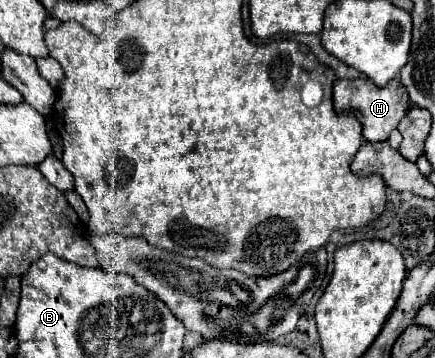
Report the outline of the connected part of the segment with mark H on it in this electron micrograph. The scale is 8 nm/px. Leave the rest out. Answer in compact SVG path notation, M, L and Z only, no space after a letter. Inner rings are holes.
M365 76L357 80L337 80L333 86L333 102L337 112L349 112L361 122L363 138L367 142L385 142L389 138L389 132L397 128L399 120L409 110L409 96L399 80L391 80L385 88L377 88Z

